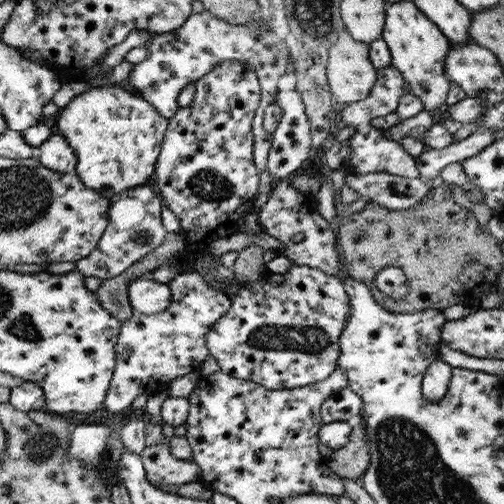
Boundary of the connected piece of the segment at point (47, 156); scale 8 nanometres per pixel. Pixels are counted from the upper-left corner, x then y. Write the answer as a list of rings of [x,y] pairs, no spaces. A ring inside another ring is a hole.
[[[54,131],[40,152],[41,164],[60,173],[72,173],[77,168],[77,153],[64,136]]]

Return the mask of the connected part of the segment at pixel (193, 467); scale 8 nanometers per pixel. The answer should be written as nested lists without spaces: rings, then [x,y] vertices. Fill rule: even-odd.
[[[166,444],[145,446],[141,460],[146,477],[156,487],[164,484],[182,486],[199,480],[201,476],[200,466],[196,462],[172,456]]]

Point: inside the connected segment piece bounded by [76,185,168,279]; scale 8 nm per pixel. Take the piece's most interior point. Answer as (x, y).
(136, 229)

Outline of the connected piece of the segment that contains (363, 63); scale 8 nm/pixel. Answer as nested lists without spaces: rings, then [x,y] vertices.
[[[347,31],[342,32],[330,48],[326,72],[330,90],[341,106],[368,99],[378,80],[378,71],[369,57],[369,44],[354,40]]]

